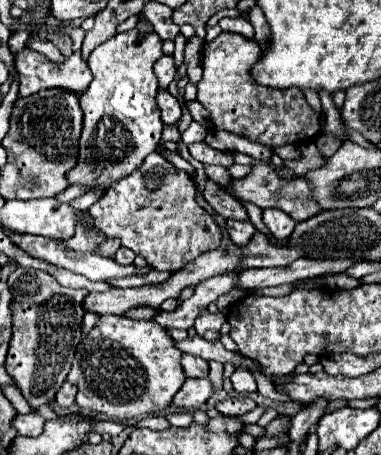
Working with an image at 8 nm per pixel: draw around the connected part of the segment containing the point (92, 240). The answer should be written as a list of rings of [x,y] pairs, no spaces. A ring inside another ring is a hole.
[[[89,210],[77,212],[75,214],[75,222],[77,222],[77,228],[75,228],[73,238],[69,238],[69,240],[57,240],[57,242],[63,244],[69,250],[75,250],[75,252],[97,254],[97,246],[103,244],[103,242],[107,242],[107,236],[97,230],[97,226],[95,226],[93,216],[89,214]],[[83,218],[85,218],[85,222],[81,222]]]

